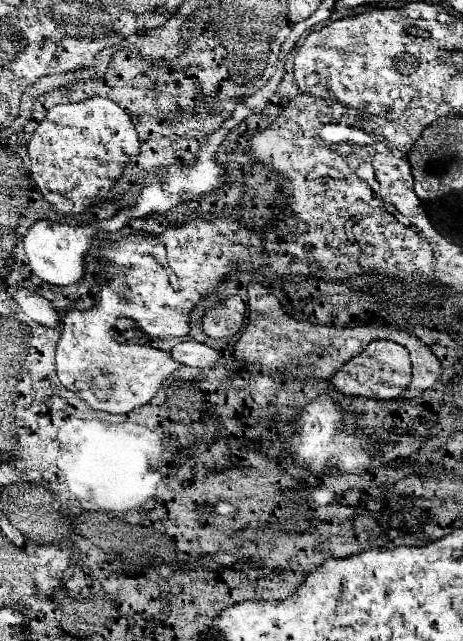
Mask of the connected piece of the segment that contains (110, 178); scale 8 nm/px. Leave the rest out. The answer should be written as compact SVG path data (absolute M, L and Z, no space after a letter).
M95 96L83 102L59 104L51 108L45 120L39 122L27 152L31 158L31 178L53 210L57 214L81 214L85 208L105 202L109 190L123 176L125 166L131 162L131 156L139 154L139 140L127 112L115 102Z

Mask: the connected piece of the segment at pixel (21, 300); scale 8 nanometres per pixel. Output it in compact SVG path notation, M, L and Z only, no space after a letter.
M17 288L15 292L15 302L21 306L21 310L35 322L43 326L55 328L59 324L59 312L51 306L49 300L41 298L35 292L29 292L25 288Z

